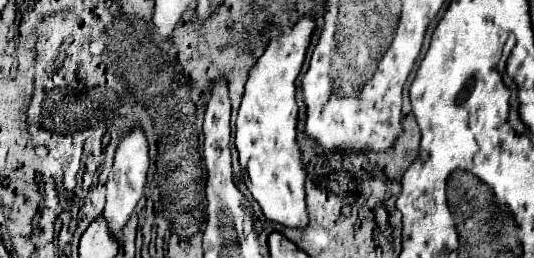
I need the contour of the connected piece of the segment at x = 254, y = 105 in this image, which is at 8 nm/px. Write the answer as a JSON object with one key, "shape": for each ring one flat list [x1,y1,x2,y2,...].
{"shape":[[302,18,288,34,274,38,264,54,250,68,242,104,236,116,236,148,240,152,240,166,244,182,254,200,262,206,268,220,286,228,304,228,308,224,304,202,304,164,300,148,296,144,296,78,302,70,310,36,314,32,314,20]]}

